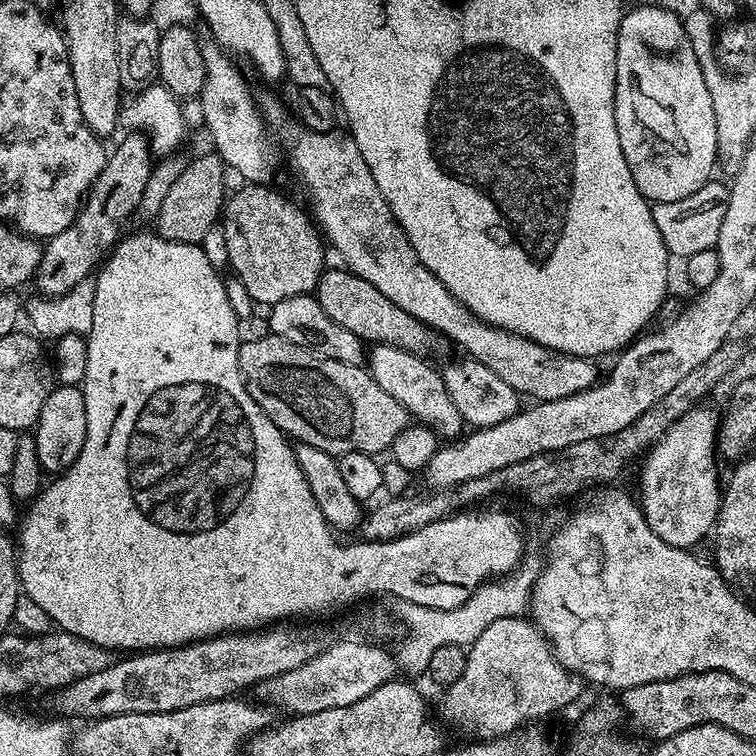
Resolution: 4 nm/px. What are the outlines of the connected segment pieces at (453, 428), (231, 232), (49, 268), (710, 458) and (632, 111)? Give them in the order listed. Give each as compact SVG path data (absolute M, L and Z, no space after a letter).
M389 344L371 345L366 356L366 367L374 382L378 382L378 386L382 386L390 398L402 402L409 417L431 428L441 441L452 442L465 431L466 425L462 414L458 414L458 406L454 406L450 394L446 394L443 375L437 369L435 372L428 363L425 357L415 356Z
M252 182L244 187L248 188L234 193L233 196L231 193L227 197L222 213L222 228L224 224L222 239L226 242L227 267L233 268L232 272L246 288L246 294L250 294L250 298L260 306L262 304L271 306L286 298L315 293L318 278L326 267L326 261L324 261L326 244L317 225L310 219L309 213L299 212L282 193L268 188L272 186Z
M132 130L127 135L128 137L116 149L108 152L108 161L102 166L102 174L98 174L88 195L84 197L84 203L80 205L80 213L76 216L75 222L66 226L62 234L51 237L43 245L40 265L34 277L34 284L40 287L41 297L61 296L74 290L78 282L89 279L97 265L121 239L120 227L131 216L137 215L142 193L146 191L146 182L150 182L154 153L148 137L143 132Z
M697 406L678 418L642 460L644 469L640 472L638 503L644 509L644 517L650 530L654 530L654 534L658 534L662 542L675 548L695 549L695 544L713 531L719 514L722 476L720 480L720 468L716 465L716 460L718 461L720 416L717 409L715 412L714 409L706 407Z
M652 8L649 12L625 11L621 15L616 35L616 125L622 154L626 154L626 166L630 166L636 188L645 200L658 204L678 202L690 198L694 190L713 179L717 167L714 106L710 102L710 90L706 90L706 78L702 78L702 66L698 66L698 58L694 58L690 38L686 38L684 21L679 15L664 8Z

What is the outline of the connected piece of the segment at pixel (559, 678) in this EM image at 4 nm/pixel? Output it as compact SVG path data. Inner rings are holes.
M498 618L498 622L491 623L486 630L482 630L482 634L478 634L473 644L467 645L466 651L466 670L462 670L458 682L443 689L444 697L440 700L439 719L445 725L448 723L461 728L468 738L486 741L494 740L498 736L507 736L521 726L527 725L524 724L527 720L538 720L550 712L556 712L559 708L574 703L579 698L580 691L586 688L585 681L575 672L568 671L566 666L562 666L562 662L558 662L552 645L528 618Z

